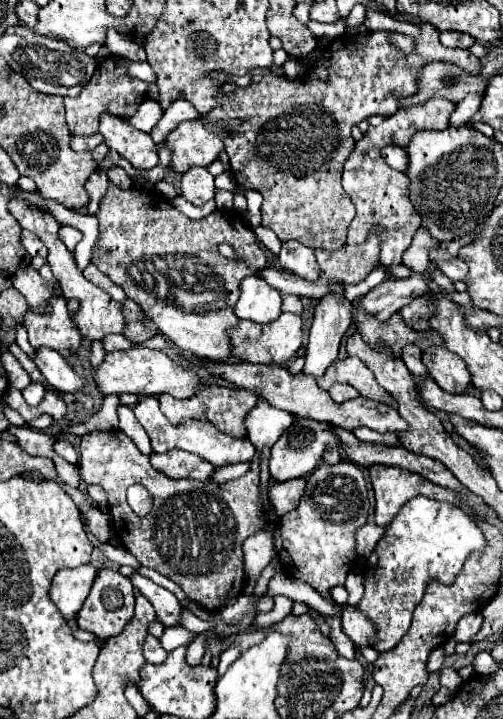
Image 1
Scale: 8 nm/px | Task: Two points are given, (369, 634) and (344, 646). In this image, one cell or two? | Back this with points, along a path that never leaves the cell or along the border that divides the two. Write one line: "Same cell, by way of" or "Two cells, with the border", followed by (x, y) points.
Two cells, with the border (340, 614), (340, 628), (343, 630), (343, 633), (347, 635), (349, 639), (351, 639), (351, 641), (354, 643), (354, 646)

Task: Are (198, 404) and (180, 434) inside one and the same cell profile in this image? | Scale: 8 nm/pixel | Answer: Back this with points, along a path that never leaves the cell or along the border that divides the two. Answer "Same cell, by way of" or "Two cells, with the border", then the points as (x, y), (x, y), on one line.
Two cells, with the border (158, 396), (161, 411), (171, 423), (181, 424), (188, 418), (203, 418), (216, 425), (227, 435), (238, 438), (247, 436)

